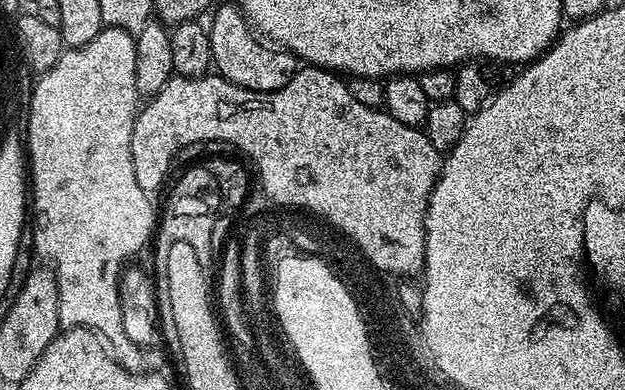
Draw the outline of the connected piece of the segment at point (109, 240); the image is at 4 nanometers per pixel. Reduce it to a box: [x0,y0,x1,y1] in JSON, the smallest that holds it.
[26,27,164,373]

